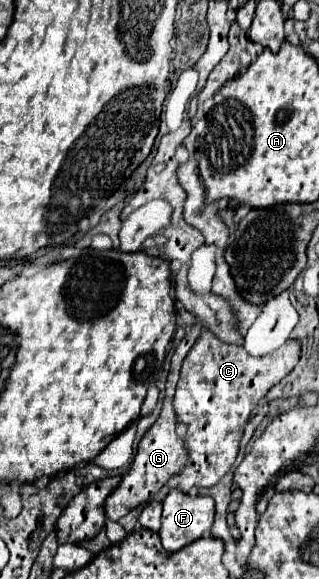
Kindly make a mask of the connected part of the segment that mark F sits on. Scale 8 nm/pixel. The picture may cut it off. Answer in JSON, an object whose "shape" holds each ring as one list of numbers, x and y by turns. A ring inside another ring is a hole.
{"shape":[[169,492,167,498,163,500,163,516,161,516,161,530,159,530,163,548,167,552,177,552,183,546,203,538,213,526,213,514,215,514,213,498,209,496,191,498,189,494,183,494,183,492]]}

